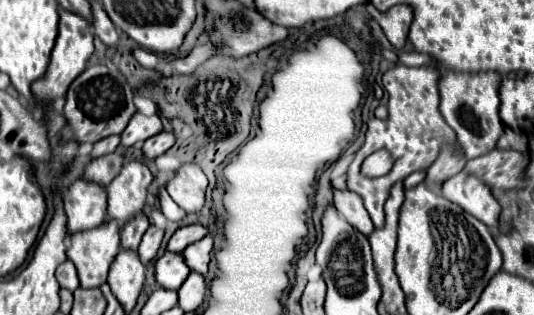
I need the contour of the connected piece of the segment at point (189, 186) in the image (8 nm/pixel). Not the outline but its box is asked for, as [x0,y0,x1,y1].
[168,163,208,213]

